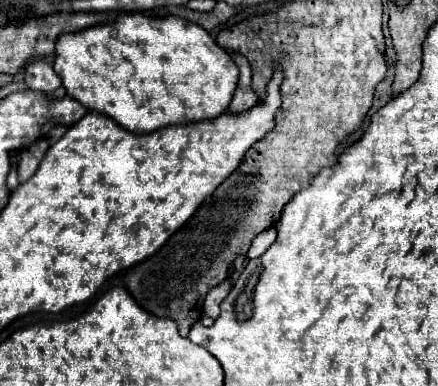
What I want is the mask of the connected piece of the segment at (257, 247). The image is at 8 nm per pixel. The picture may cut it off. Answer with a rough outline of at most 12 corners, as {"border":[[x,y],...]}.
{"border":[[274,227],[254,239],[246,257],[256,259],[276,239]]}

